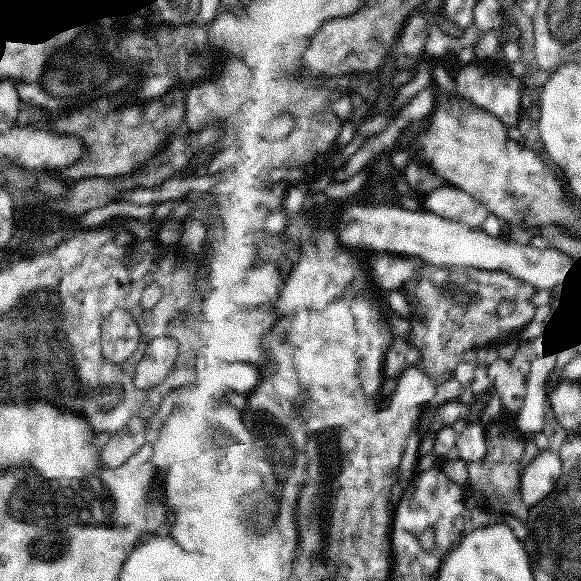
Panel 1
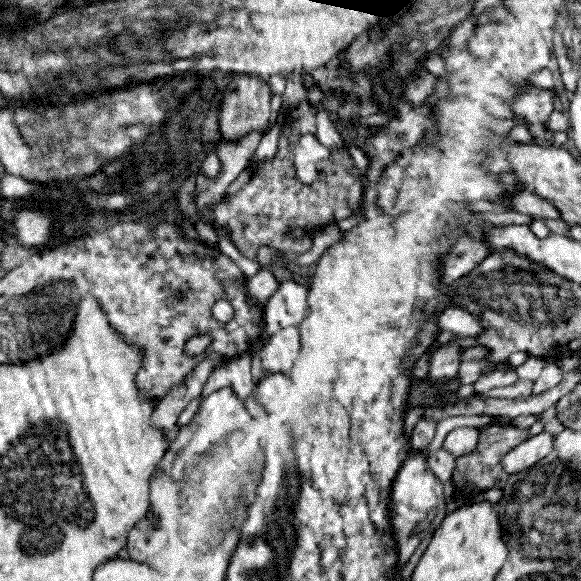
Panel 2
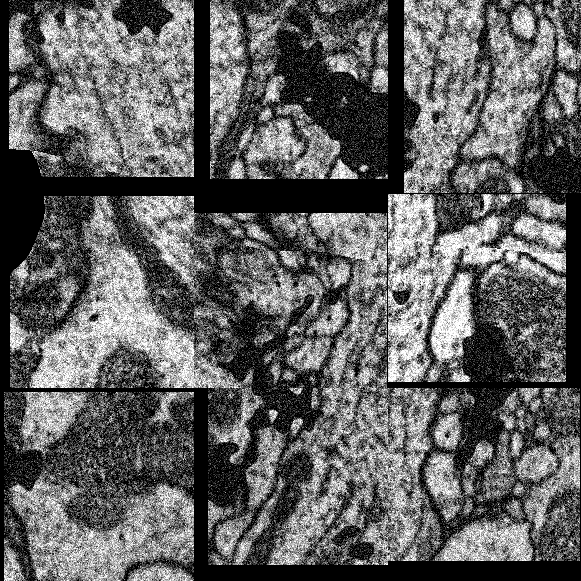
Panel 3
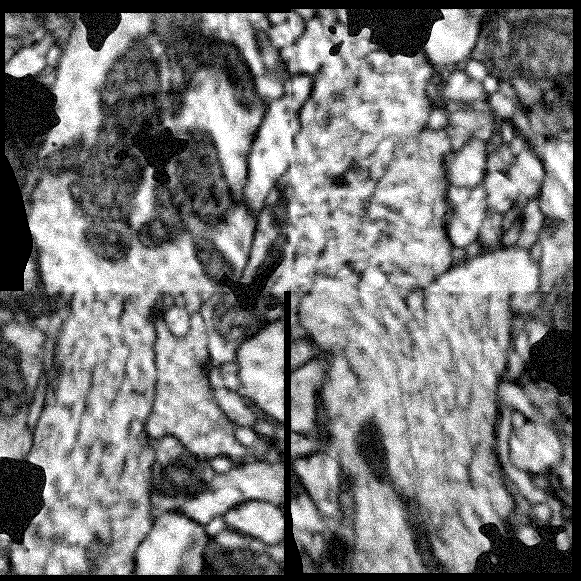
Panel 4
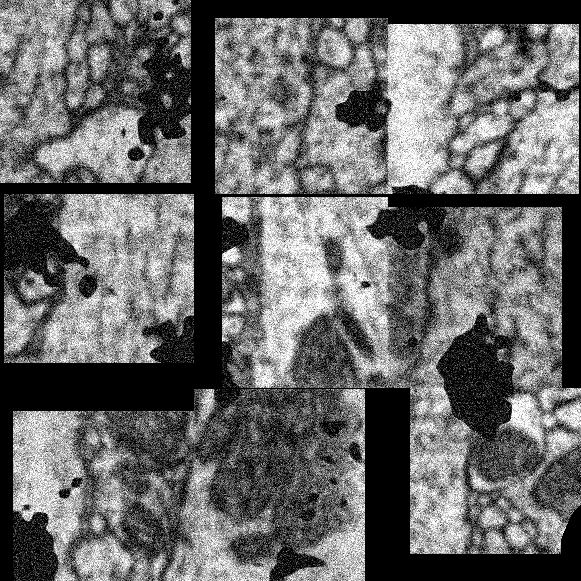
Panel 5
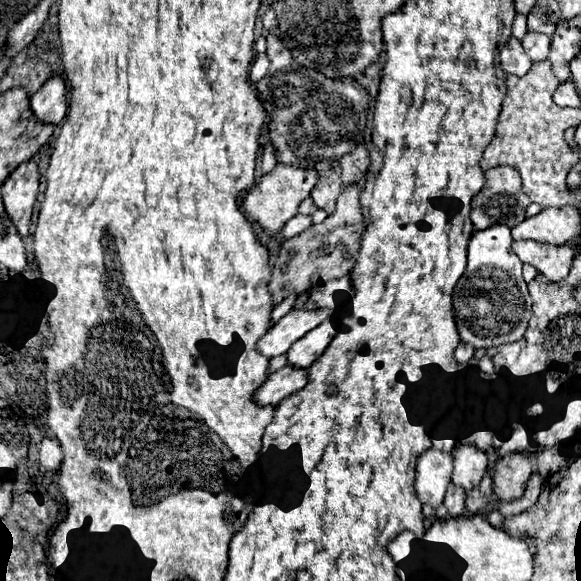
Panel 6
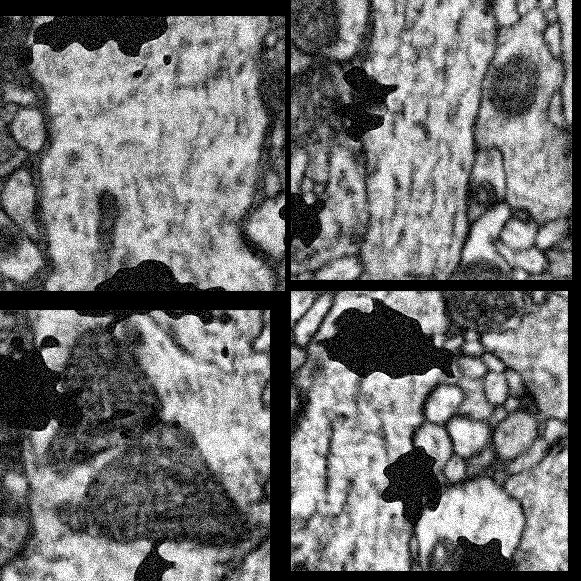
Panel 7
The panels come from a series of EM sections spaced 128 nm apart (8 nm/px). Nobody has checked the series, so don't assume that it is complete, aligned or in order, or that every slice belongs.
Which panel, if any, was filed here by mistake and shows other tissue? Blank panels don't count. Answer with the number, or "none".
none

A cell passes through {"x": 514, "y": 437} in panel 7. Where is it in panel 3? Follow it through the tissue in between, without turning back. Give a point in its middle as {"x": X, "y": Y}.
{"x": 537, "y": 463}

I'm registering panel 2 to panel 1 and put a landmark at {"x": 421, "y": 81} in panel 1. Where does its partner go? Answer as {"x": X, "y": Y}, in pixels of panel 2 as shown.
{"x": 434, "y": 121}

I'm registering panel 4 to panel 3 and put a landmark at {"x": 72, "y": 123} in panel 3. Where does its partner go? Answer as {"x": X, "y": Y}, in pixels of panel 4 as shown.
{"x": 368, "y": 387}

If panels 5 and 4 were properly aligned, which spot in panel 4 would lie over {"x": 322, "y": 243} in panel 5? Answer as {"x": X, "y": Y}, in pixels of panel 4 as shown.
{"x": 409, "y": 530}

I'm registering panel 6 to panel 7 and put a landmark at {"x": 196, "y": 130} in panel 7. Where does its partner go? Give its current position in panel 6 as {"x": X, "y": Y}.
{"x": 193, "y": 119}

